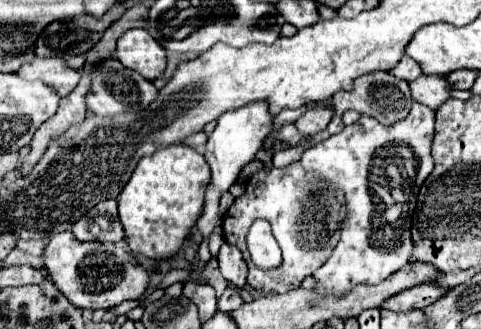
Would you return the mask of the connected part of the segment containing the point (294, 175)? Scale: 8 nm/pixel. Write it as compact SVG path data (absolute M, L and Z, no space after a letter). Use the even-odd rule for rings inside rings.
M292 162L286 168L260 170L254 174L246 192L234 200L222 220L224 240L230 246L238 246L246 264L248 264L248 286L256 288L262 294L284 294L302 284L302 280L314 274L314 268L320 268L320 262L328 258L336 238L340 238L340 222L344 220L344 196L340 190L328 190L316 174L304 174L298 162ZM256 218L264 218L272 224L274 238L280 244L284 262L276 270L258 270L252 266L246 250L246 230Z

